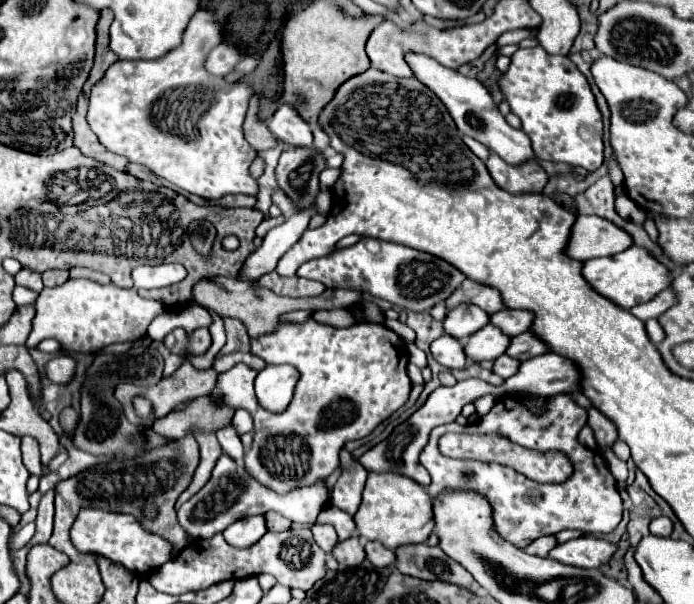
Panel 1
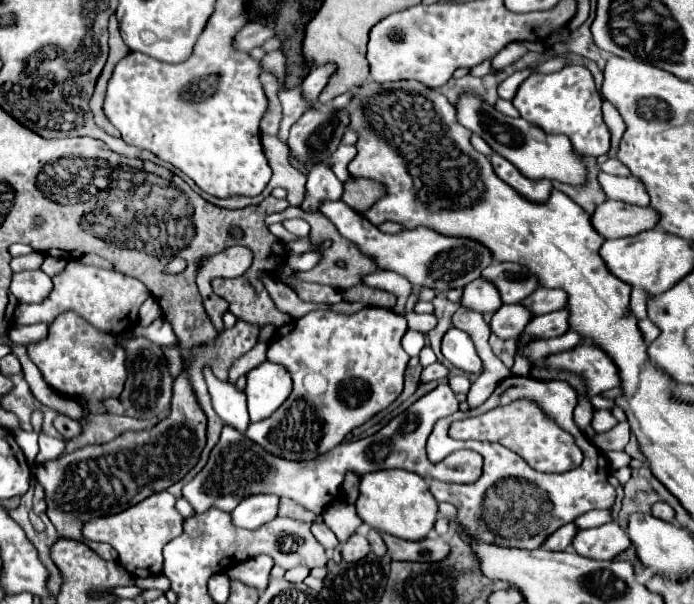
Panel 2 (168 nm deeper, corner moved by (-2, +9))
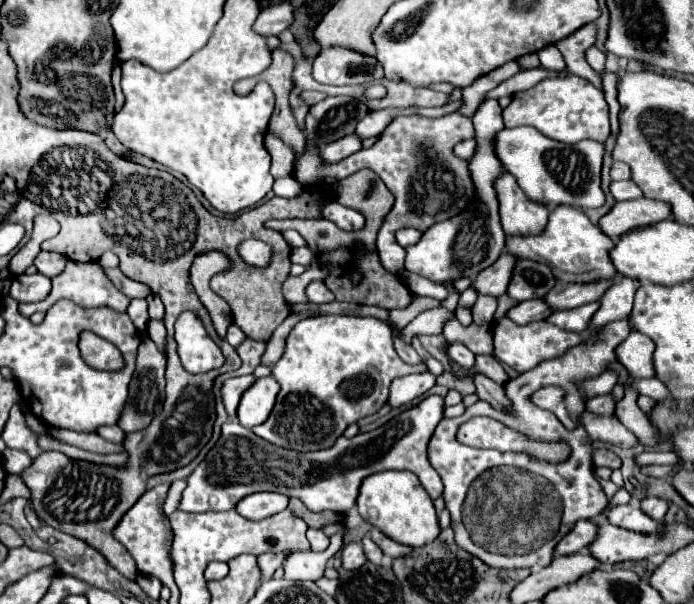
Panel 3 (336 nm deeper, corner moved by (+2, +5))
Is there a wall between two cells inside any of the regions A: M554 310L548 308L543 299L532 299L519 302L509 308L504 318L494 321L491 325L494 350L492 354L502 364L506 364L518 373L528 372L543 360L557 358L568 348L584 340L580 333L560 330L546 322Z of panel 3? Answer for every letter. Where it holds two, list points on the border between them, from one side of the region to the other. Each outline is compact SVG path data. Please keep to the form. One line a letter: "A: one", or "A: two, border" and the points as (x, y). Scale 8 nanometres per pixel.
A: two, border (505, 317), (521, 325), (531, 321), (545, 320)

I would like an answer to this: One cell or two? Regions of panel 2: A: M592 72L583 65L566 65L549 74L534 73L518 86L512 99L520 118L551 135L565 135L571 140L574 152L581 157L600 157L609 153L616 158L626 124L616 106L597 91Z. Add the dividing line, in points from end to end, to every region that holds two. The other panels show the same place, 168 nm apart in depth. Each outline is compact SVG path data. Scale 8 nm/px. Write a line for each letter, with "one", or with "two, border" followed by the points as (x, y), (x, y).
A: two, border (602, 97), (601, 114), (610, 133), (608, 151)

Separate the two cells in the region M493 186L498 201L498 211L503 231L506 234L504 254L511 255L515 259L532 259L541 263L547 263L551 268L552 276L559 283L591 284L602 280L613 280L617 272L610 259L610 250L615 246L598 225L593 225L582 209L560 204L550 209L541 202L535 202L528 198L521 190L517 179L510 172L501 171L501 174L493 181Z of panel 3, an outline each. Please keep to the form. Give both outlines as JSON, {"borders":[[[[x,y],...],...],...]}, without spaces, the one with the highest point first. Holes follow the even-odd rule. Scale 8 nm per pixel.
{"borders":[[[[501,171],[493,186],[506,235],[537,235],[543,231],[550,213],[548,206],[528,198],[510,172]]],[[[560,204],[550,209],[543,231],[537,235],[506,235],[504,254],[515,259],[532,259],[547,263],[552,276],[559,283],[591,284],[613,280],[617,272],[610,259],[610,250],[615,246],[598,225],[593,225],[582,209]]]]}

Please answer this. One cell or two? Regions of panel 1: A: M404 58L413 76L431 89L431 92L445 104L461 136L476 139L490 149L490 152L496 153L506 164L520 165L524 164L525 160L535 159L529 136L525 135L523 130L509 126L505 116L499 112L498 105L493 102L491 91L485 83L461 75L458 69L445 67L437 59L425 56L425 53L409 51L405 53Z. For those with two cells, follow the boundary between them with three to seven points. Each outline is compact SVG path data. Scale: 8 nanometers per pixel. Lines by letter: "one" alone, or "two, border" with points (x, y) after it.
A: one

